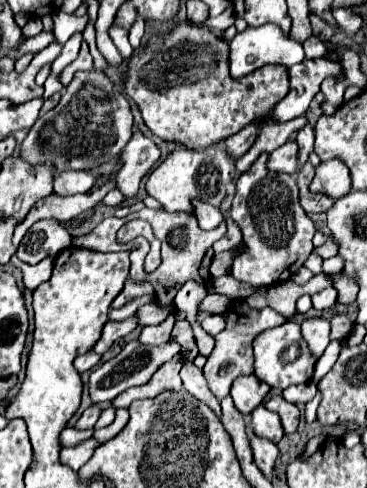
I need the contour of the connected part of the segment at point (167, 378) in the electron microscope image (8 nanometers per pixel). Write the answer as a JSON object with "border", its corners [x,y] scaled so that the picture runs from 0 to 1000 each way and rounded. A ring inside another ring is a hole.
{"border":[[[493,730],[471,734],[471,742],[455,742],[450,750],[439,750],[439,758],[428,758],[428,766],[411,775],[406,787],[395,787],[384,795],[341,799],[341,807],[324,807],[308,820],[308,836],[351,836],[351,828],[362,820],[417,816],[450,799],[493,799],[493,775],[488,775],[493,750],[499,750]]]}

